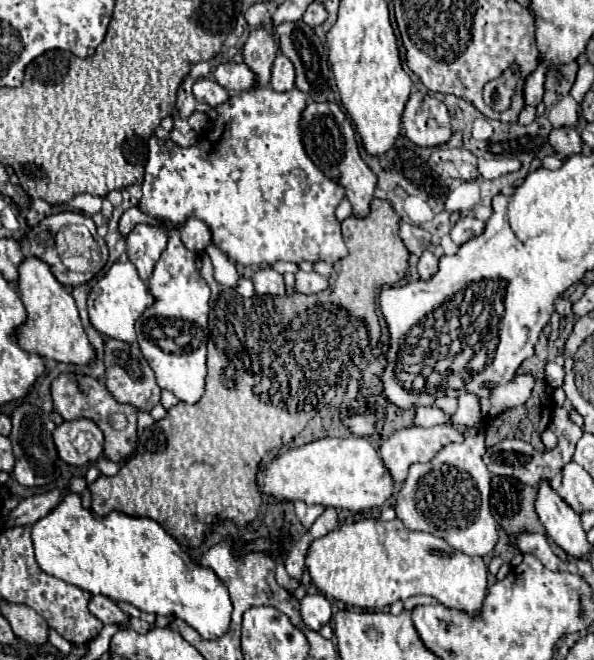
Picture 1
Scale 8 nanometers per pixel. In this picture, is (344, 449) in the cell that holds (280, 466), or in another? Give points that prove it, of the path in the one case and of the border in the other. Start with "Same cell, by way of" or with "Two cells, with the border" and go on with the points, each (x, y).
Same cell, by way of (321, 463)

